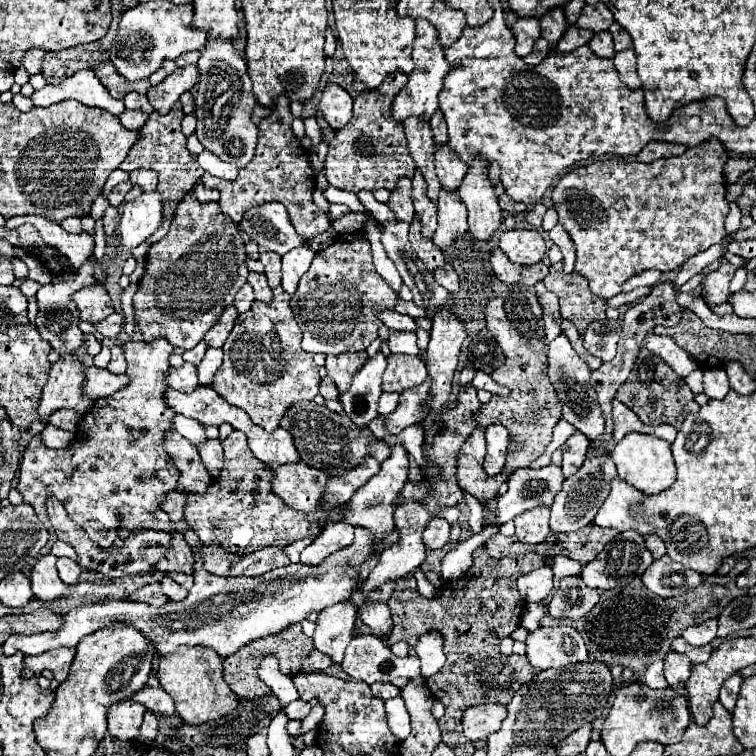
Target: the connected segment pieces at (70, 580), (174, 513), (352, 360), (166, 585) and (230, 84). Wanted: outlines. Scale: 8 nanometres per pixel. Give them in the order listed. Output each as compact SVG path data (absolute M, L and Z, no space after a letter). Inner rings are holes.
M57 558L57 570L59 576L65 584L77 584L79 582L79 574L81 574L81 566L71 560L71 558Z
M176 490L171 492L171 496L167 496L165 502L163 502L163 510L171 516L172 522L178 522L184 519L185 494L176 492Z
M345 352L337 356L327 356L327 362L325 362L327 374L337 384L337 390L341 394L349 390L349 382L353 374L367 362L367 358L369 358L367 352Z
M163 578L161 580L161 586L163 586L163 592L171 598L171 600L183 600L187 596L187 590L183 586L179 586L177 582L173 582L171 578Z
M209 38L199 58L199 82L195 92L197 138L201 144L215 152L221 160L233 162L239 168L247 166L255 154L257 126L251 122L255 96L251 94L251 80L247 76L245 60L233 48L229 38Z

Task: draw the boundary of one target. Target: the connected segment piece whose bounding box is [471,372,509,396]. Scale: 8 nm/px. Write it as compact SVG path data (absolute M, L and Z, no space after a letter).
M475 372L475 378L471 380L471 386L475 386L475 388L483 388L483 390L489 390L489 392L493 392L493 394L509 394L509 388L505 388L505 386L499 386L499 384L495 384L493 382L493 378L489 376L489 374L485 374L485 372Z

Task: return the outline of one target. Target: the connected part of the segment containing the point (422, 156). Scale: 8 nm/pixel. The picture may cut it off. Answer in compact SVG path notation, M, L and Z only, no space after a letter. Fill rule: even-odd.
M411 116L405 120L403 126L405 126L405 136L407 136L407 144L409 144L409 152L415 162L415 168L423 174L427 182L427 194L435 202L437 194L441 192L441 184L437 182L437 174L435 174L435 164L433 164L435 142L429 130L429 124L417 116Z

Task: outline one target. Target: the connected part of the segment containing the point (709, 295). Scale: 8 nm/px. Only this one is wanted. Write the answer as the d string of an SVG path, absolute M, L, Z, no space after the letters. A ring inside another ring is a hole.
M725 262L717 270L713 270L713 272L707 274L707 278L703 282L703 292L705 294L701 298L705 300L705 304L709 308L727 302L727 296L731 294L729 282L733 278L733 272L735 272L735 266L729 264L729 262Z

